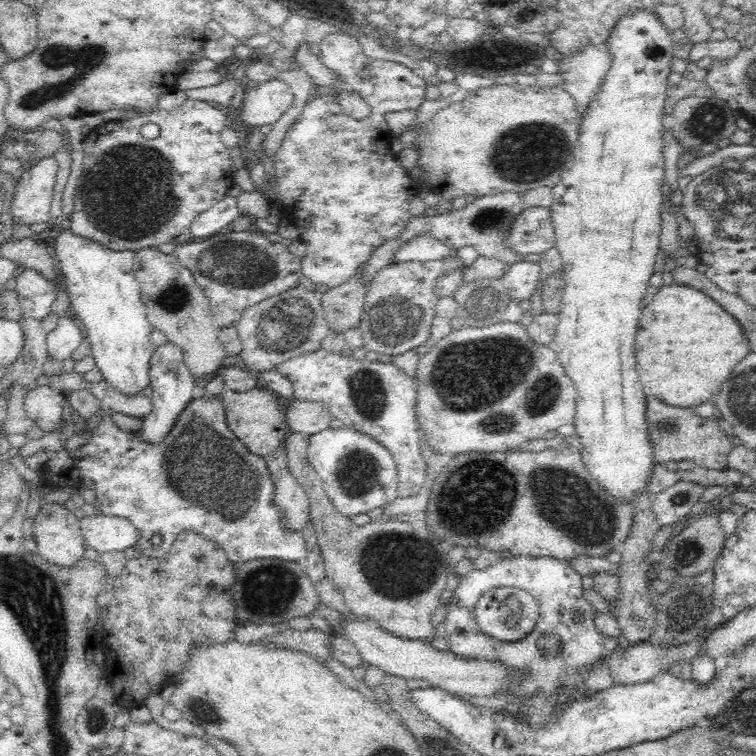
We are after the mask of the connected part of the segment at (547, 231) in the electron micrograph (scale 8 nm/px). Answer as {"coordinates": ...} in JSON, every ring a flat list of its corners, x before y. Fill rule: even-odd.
{"coordinates":[[526,207,510,224,504,245,521,255,542,254,554,247,556,235,550,218,550,208]]}

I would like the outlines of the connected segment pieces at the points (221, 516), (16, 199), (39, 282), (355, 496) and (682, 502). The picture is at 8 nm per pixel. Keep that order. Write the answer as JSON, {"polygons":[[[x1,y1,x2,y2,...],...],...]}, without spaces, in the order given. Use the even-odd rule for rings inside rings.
{"polygons":[[[197,393,197,395,184,407,184,410,178,414,178,418,176,418,176,422,172,425,167,437,164,437,157,443,146,443,146,441,140,437,140,431,118,429,118,426,112,421,112,417,106,414,102,416,98,426,93,428,89,434,89,442,75,450,66,450,62,448,59,451,49,453,48,461,43,464,41,469,42,479,55,489,62,486,70,487,72,483,79,483,84,478,90,478,95,484,95,494,98,498,97,510,106,515,127,519,138,529,140,540,138,540,135,549,138,550,141,555,145,555,149,558,164,557,166,554,170,553,174,538,182,532,190,531,216,543,216,545,226,553,228,561,232,564,244,564,258,559,278,559,303,563,308,557,309,553,306,548,303,534,283,528,283,521,281,518,282,510,274,503,274,479,270,477,270,471,268,471,268,467,266,466,265,458,248,451,248,447,232,433,232,430,230,430,230,427,226,424,226,415,221,397,206,399,206,397,202,397],[154,535,160,535,163,539,162,544,157,548,153,548,151,543,151,539]],[[53,156,41,158,24,171,19,182,13,184,13,196,7,200,7,205,16,227,40,222,48,224,56,172,58,162]],[[20,269,14,276,14,289,18,295,24,317,43,319,52,312,60,285,42,277,34,269]],[[340,426,309,435,307,457,322,479,323,489,339,513,347,518,382,508,398,497,396,461,382,443,360,431]],[[679,480,652,497,652,510,660,526,676,523,689,514,692,506,700,502,705,486,700,483]]]}

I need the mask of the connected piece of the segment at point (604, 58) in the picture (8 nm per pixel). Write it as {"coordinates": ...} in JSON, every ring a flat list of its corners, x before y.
{"coordinates":[[585,45,574,55,562,55,563,58,557,62,559,70,556,72,562,79,563,88,576,100,576,108,582,114,592,94,598,90,598,86,604,82,604,76,608,74,612,66,612,55,606,46,594,47]]}

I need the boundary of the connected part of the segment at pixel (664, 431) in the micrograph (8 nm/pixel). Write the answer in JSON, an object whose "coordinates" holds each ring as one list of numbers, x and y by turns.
{"coordinates":[[654,396,646,398,646,426,648,437,654,445,654,460,666,464,679,460,693,460,696,465,720,470,727,467,727,456,733,447,731,432,722,427,718,414,702,418,694,413,693,408,680,408,660,402]]}

